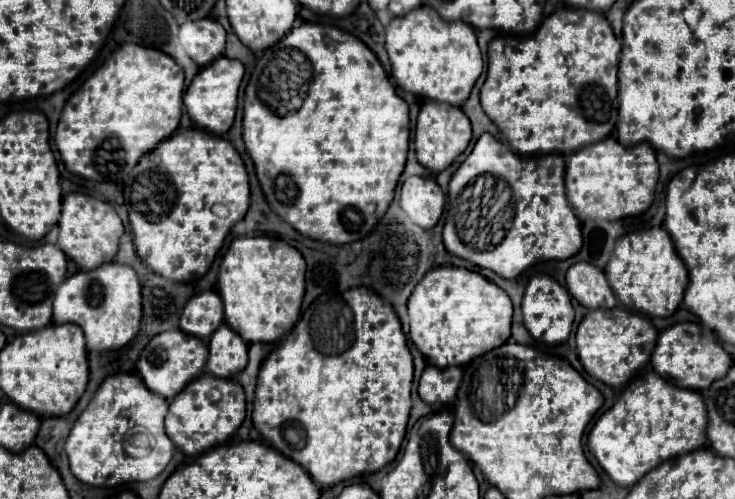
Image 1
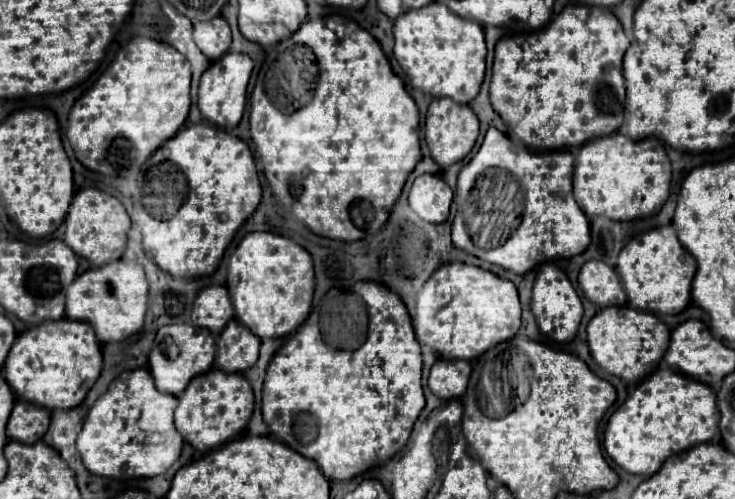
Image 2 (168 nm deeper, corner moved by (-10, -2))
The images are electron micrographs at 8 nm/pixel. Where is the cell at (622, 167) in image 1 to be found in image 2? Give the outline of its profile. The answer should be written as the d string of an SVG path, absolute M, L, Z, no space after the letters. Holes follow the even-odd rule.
M612 134L586 142L574 164L574 200L586 216L634 220L656 214L670 194L670 160L658 138L630 140Z

